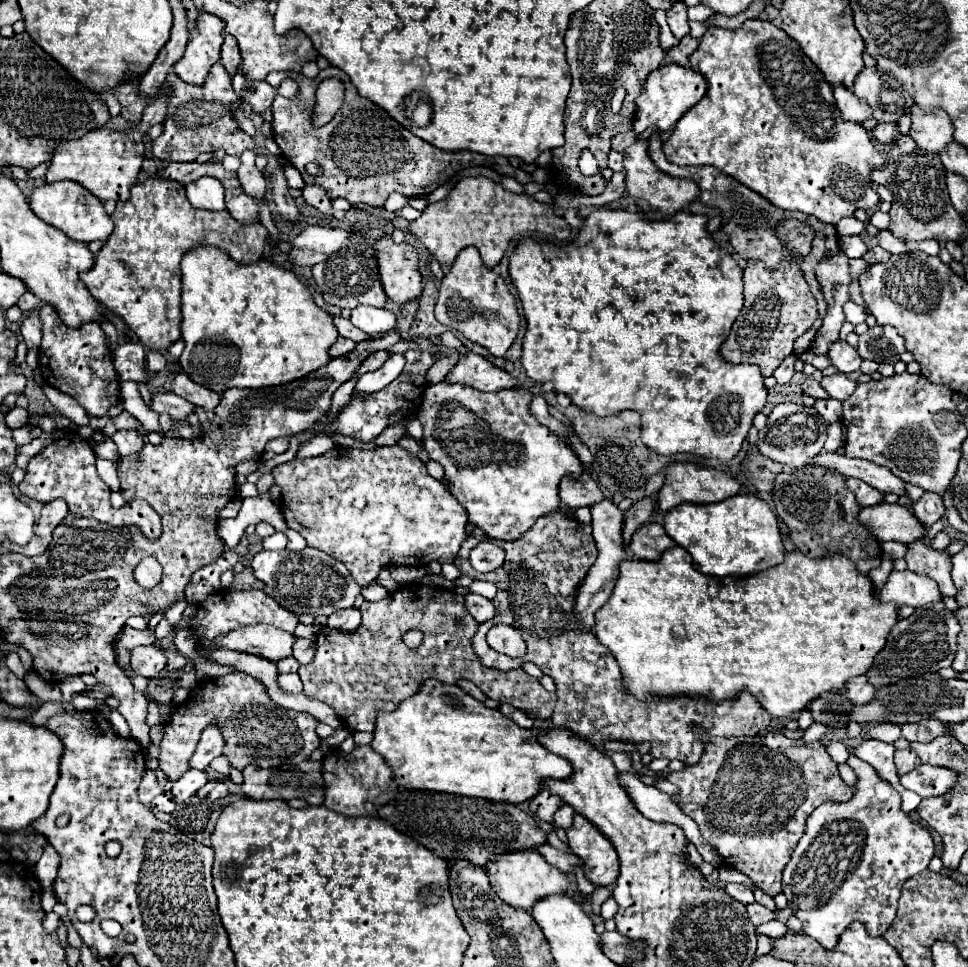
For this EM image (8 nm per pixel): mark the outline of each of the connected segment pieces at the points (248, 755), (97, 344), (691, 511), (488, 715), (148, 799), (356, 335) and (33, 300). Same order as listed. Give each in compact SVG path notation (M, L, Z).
M234 672L224 678L198 684L190 692L188 700L174 710L172 722L164 726L164 738L160 744L160 770L168 776L168 780L176 782L186 772L198 738L206 724L212 720L222 726L222 734L226 740L224 756L238 770L248 764L264 768L300 764L302 760L308 760L322 742L316 734L316 720L310 714L276 706L258 680L244 672Z
M40 306L42 318L42 344L40 344L40 374L48 386L54 386L70 396L90 414L106 416L112 406L120 404L118 374L112 364L112 352L106 344L106 334L98 322L88 322L78 328L70 328L62 322L54 306Z
M736 494L716 504L684 502L664 518L668 536L686 548L698 572L708 576L746 576L784 560L782 530L768 502L754 494Z
M424 680L420 692L402 700L396 710L380 710L376 714L374 740L370 746L388 762L394 772L394 782L408 790L450 792L520 804L540 792L540 782L544 778L568 778L570 774L568 760L548 752L542 744L538 744L532 730L516 726L498 710L486 708L480 700L462 692L458 686L444 684L440 680Z
M148 770L142 780L140 780L140 786L138 786L138 798L140 802L146 806L146 808L152 808L152 800L156 796L160 796L164 790L162 786L156 782L156 774L152 770Z
M334 316L334 326L336 326L340 336L346 336L346 338L350 338L354 342L362 342L362 340L368 338L364 332L360 332L360 328L356 328L350 320L346 320L342 316Z
M26 290L24 292L24 296L18 300L18 306L24 310L24 312L28 312L28 310L34 310L34 308L38 308L42 302L40 302L40 298L36 298L30 290Z

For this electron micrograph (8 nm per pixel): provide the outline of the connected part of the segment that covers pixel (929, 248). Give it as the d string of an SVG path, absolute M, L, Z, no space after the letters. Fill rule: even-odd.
M924 240L924 242L916 242L916 244L906 242L906 250L914 250L914 252L922 250L926 254L930 254L930 256L936 256L938 250L940 250L940 244L936 240Z

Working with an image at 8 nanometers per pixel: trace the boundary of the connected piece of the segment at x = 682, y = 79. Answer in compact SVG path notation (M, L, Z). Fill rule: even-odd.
M662 64L656 68L648 80L642 86L642 94L636 98L636 120L634 120L634 132L640 134L648 126L656 126L660 132L670 132L676 126L676 120L680 120L696 102L706 94L706 80L684 66L678 64Z

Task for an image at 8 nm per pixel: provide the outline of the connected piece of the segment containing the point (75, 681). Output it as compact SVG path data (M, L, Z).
M72 678L72 680L64 680L60 684L60 690L62 690L62 700L70 702L80 690L86 690L86 686L84 686L82 678Z

